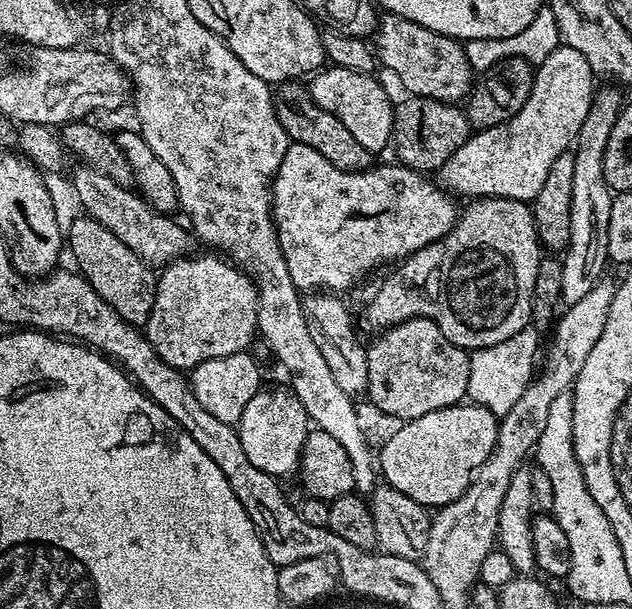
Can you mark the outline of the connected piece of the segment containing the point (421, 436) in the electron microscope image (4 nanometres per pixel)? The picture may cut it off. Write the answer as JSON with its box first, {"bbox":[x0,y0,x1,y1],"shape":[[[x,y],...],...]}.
{"bbox":[378,402,499,508],"shape":[[[461,402],[454,407],[444,407],[442,410],[431,411],[430,414],[424,414],[421,418],[405,421],[401,423],[399,428],[384,444],[381,452],[378,452],[378,468],[385,483],[391,485],[392,488],[400,490],[402,494],[413,498],[414,501],[427,508],[441,508],[452,501],[456,501],[462,493],[464,493],[472,483],[475,472],[484,464],[486,458],[493,452],[496,445],[497,430],[499,428],[499,419],[492,412],[486,410],[480,404],[471,402]]]}

